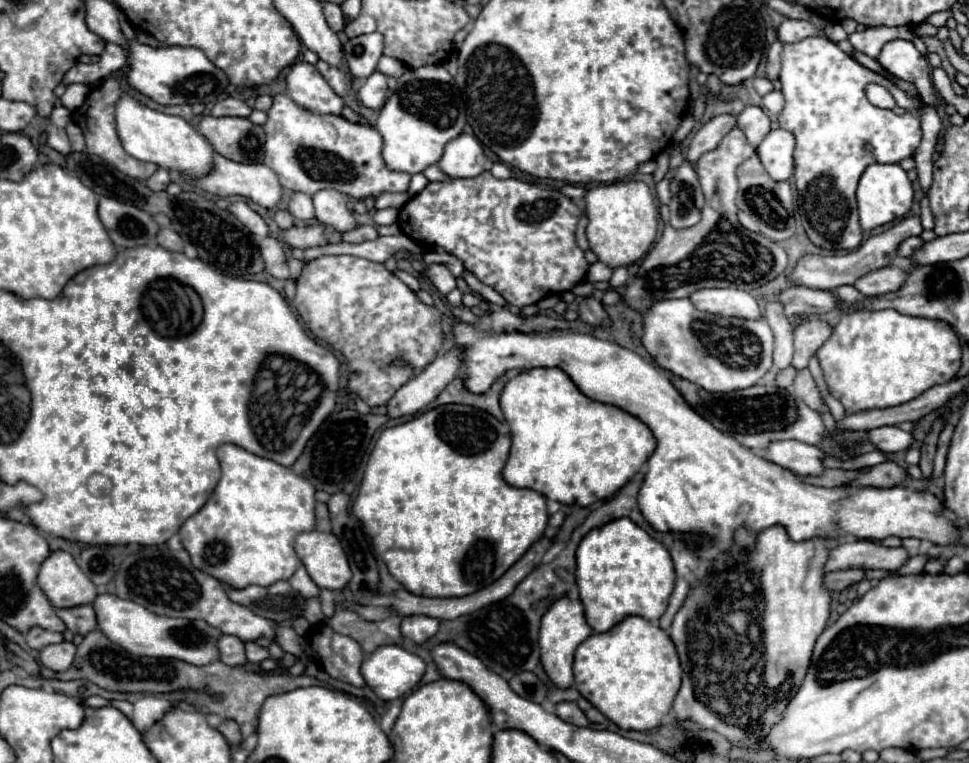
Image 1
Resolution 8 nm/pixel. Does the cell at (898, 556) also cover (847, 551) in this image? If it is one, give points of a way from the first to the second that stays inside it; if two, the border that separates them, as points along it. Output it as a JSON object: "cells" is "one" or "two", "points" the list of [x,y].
{"cells":"one","points":[[871,551]]}

